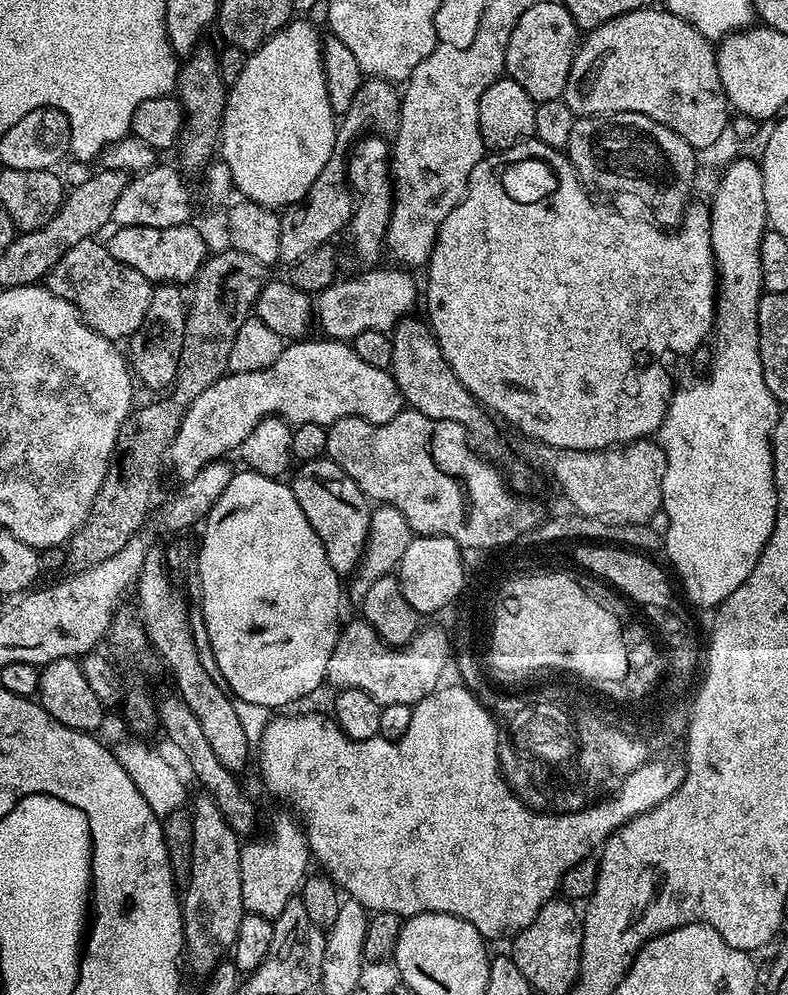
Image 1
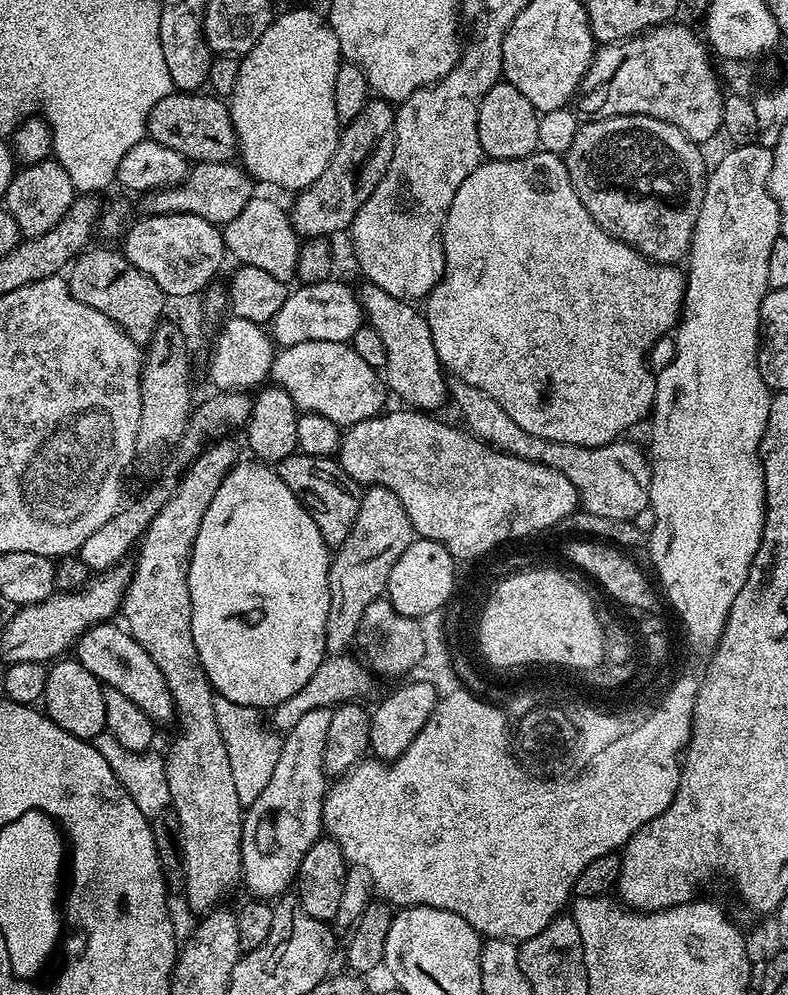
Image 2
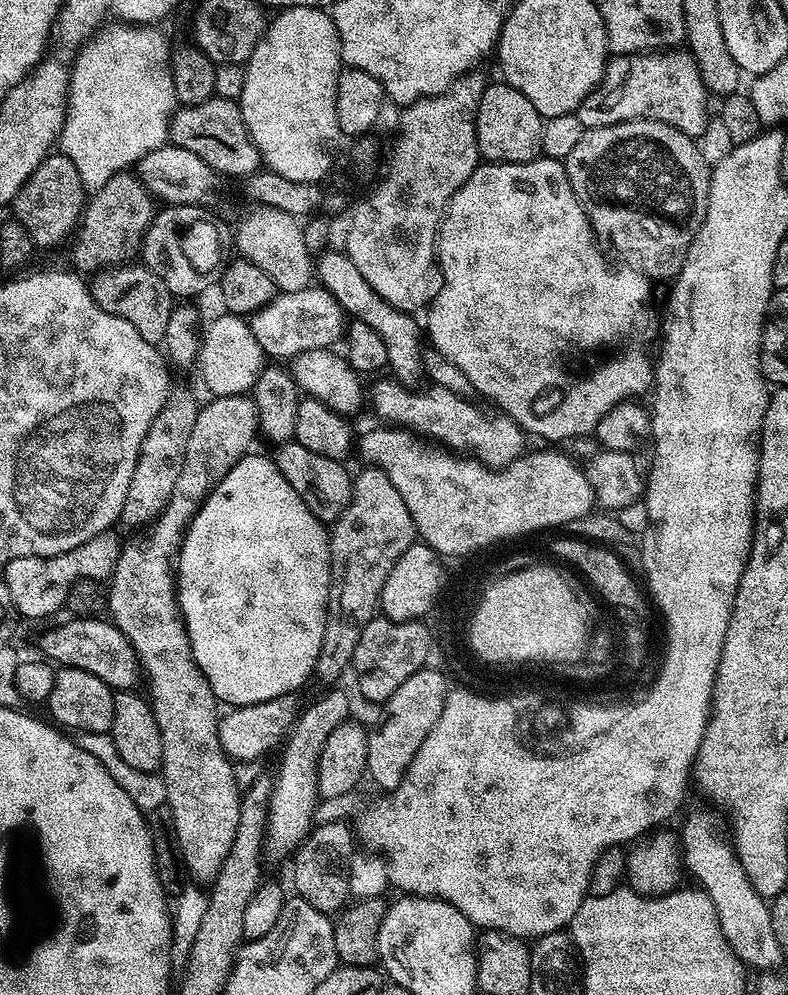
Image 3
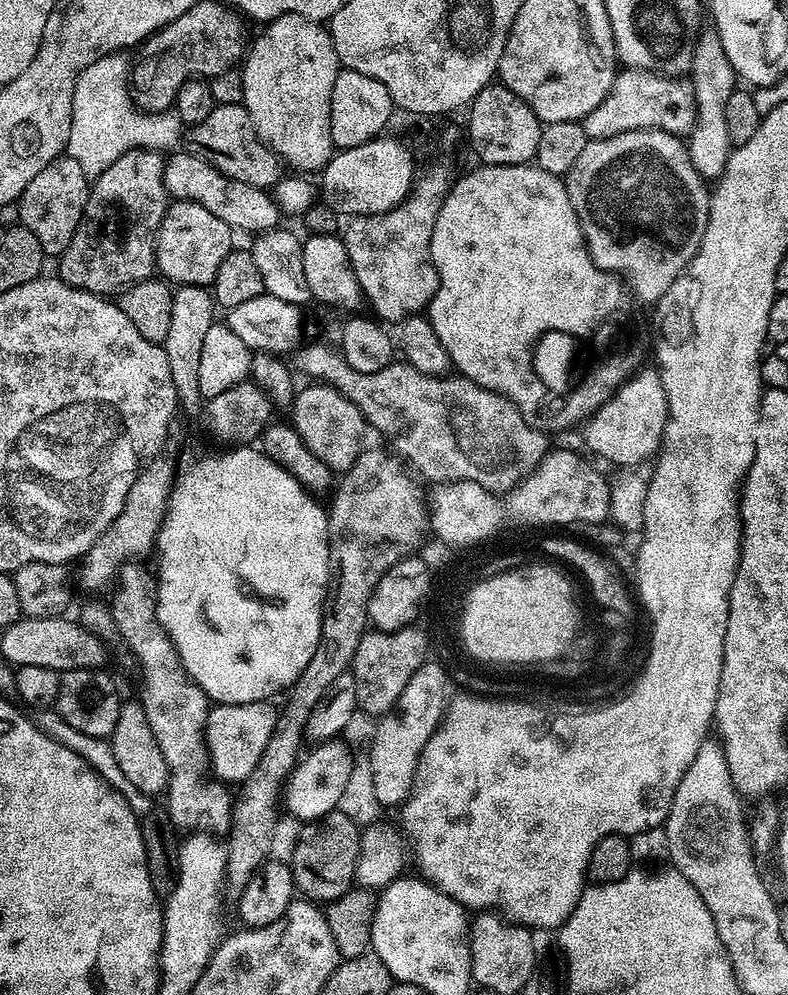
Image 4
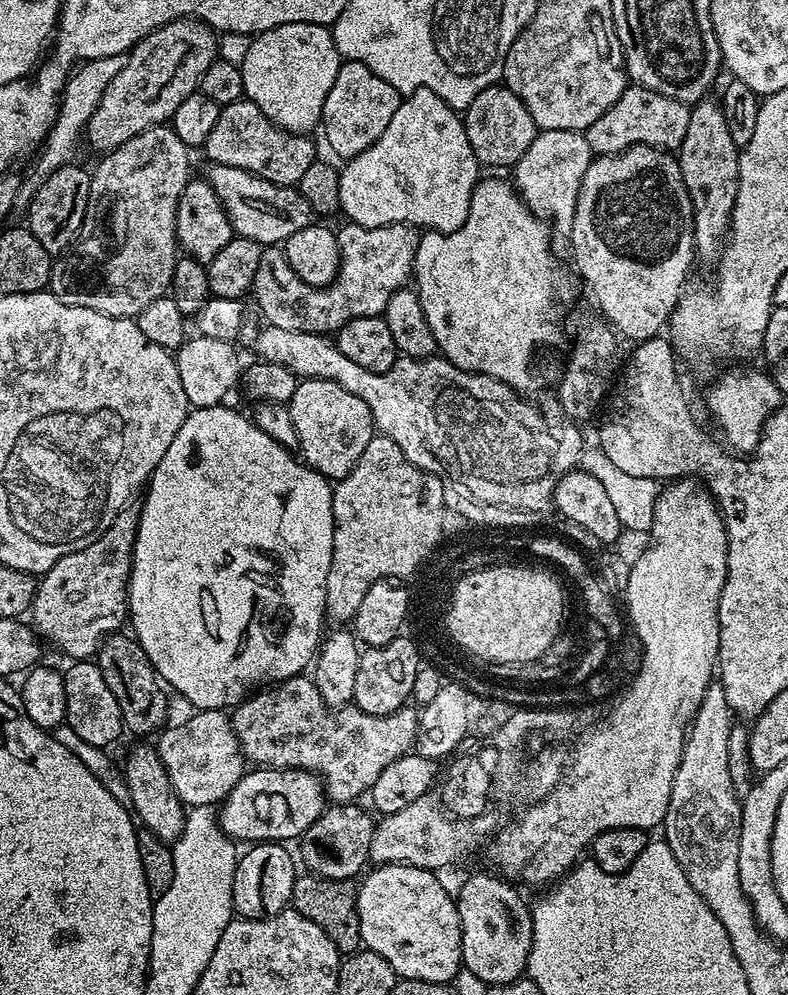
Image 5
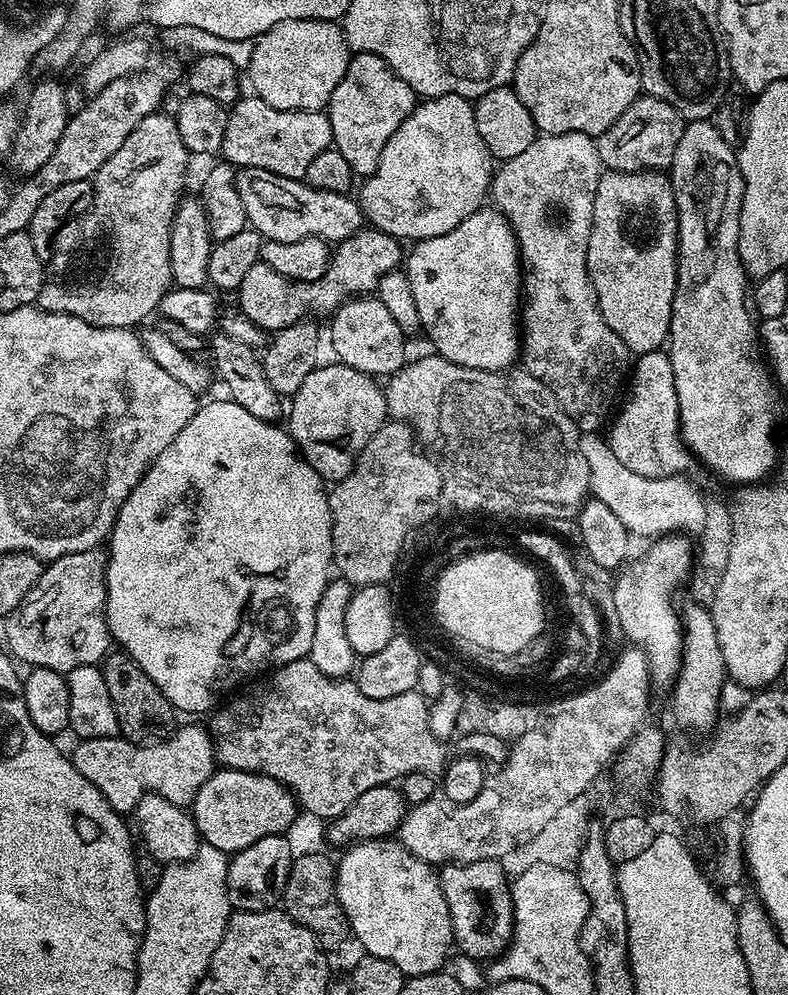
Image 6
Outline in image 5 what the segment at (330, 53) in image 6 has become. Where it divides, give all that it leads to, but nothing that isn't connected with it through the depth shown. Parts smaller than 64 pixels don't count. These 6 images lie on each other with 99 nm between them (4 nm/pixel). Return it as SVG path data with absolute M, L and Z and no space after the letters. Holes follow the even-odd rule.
M306 22L274 26L251 37L246 58L240 64L244 95L285 132L308 134L321 123L326 94L338 78L341 63L331 27Z

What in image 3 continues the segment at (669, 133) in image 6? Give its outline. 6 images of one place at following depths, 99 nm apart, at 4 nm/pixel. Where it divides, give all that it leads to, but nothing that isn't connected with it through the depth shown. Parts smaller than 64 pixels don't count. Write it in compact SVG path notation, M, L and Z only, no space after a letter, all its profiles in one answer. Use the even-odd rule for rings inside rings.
M687 51L634 56L613 55L609 59L607 68L604 69L604 77L600 79L600 85L584 99L583 105L577 108L574 114L582 122L585 130L621 124L627 120L657 120L682 130L682 134L700 138L704 127L708 124L708 99L710 99L708 87L702 82L702 74Z

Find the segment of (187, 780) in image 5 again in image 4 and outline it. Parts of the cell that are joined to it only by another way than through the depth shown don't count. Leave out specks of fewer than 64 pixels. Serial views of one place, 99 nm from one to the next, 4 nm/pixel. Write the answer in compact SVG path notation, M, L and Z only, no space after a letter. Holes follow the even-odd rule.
M268 702L258 704L216 704L209 711L208 721L204 723L204 745L208 751L208 764L217 781L243 782L258 766L266 742L270 742L272 731L276 728L277 709Z

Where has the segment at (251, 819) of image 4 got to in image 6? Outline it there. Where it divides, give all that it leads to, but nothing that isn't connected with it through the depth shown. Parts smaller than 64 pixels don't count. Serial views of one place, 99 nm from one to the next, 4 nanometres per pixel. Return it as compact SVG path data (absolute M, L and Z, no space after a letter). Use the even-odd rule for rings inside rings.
M389 419L366 442L356 458L352 472L346 478L335 481L328 492L328 505L332 511L332 559L334 568L343 579L353 586L366 584L384 584L396 572L400 564L396 548L414 526L425 521L433 509L436 509L439 477L432 465L425 463L419 456L411 453L411 440L408 432L411 430L403 420Z

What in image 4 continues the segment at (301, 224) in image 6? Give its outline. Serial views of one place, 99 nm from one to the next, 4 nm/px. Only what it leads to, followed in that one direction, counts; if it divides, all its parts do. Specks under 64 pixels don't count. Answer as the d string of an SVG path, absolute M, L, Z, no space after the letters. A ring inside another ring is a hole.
M180 150L169 155L164 168L164 181L168 187L169 197L194 200L206 206L210 214L222 218L222 222L226 222L233 230L241 228L244 232L259 234L268 232L281 223L282 213L277 201L265 189L255 188L246 182L238 182L222 174L214 165L198 158L193 152Z

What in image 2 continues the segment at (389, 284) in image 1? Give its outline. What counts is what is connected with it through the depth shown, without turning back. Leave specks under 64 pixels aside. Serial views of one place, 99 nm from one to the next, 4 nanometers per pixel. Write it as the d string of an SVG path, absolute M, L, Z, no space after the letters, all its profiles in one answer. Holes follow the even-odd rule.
M329 278L317 284L306 284L289 291L286 302L282 302L282 310L274 314L270 322L270 335L281 349L294 346L295 343L310 342L338 342L347 344L359 328L365 327L364 310L360 306L359 295L352 292L344 284L339 284L336 278Z

